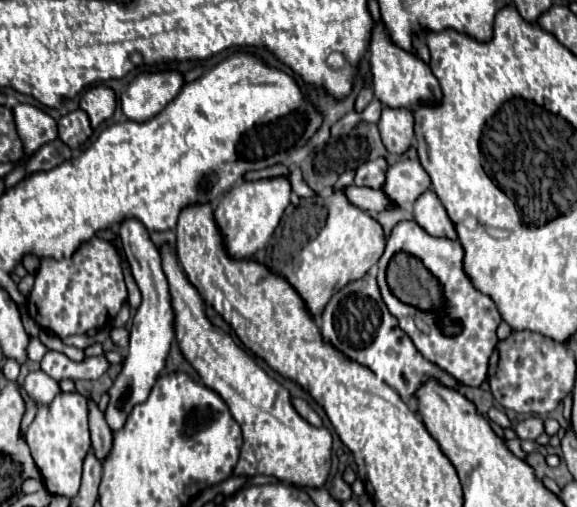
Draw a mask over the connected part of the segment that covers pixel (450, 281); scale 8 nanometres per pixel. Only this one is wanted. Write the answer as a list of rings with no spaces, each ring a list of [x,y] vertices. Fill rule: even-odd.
[[[402,221],[390,231],[390,235],[386,239],[384,253],[377,263],[377,283],[384,303],[388,305],[390,313],[398,319],[400,329],[414,341],[416,349],[428,361],[436,363],[438,367],[442,367],[444,371],[454,375],[458,379],[458,383],[470,385],[470,387],[480,387],[482,381],[486,379],[488,359],[498,343],[496,327],[500,325],[502,319],[500,319],[500,313],[498,313],[494,301],[488,295],[474,289],[470,279],[466,277],[466,273],[462,269],[462,257],[464,257],[464,249],[458,241],[452,241],[446,237],[432,237],[416,221]],[[400,251],[420,259],[424,263],[424,267],[440,281],[442,295],[446,301],[444,315],[460,325],[460,333],[456,333],[452,337],[444,335],[442,327],[436,327],[438,323],[436,323],[436,319],[432,319],[432,311],[422,311],[418,307],[406,305],[390,293],[388,283],[386,283],[386,267],[388,267],[390,259]]]

